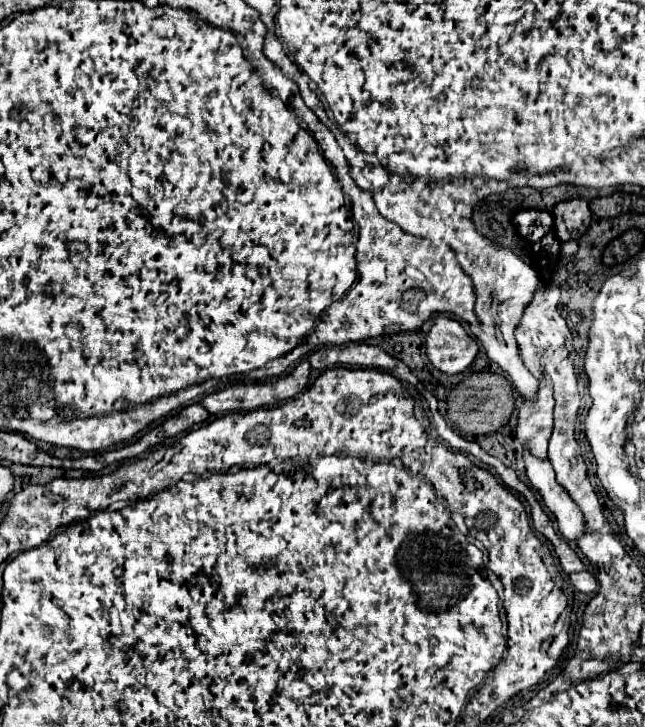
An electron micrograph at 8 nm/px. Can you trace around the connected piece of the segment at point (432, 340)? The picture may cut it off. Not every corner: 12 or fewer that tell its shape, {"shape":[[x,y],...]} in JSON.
{"shape":[[439,316],[425,338],[429,362],[459,374],[477,356],[461,322]]}

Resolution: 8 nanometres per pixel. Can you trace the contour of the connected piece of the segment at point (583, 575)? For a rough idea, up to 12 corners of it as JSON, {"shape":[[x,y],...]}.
{"shape":[[587,570],[569,577],[575,590],[585,594],[598,588],[596,577]]}

